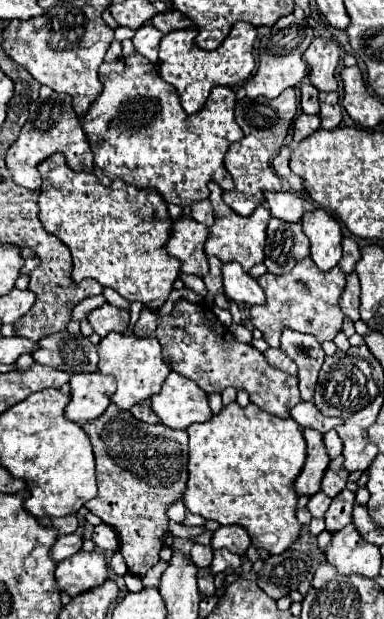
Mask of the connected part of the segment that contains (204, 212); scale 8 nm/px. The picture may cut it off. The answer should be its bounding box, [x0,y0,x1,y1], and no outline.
[191,200,213,228]

